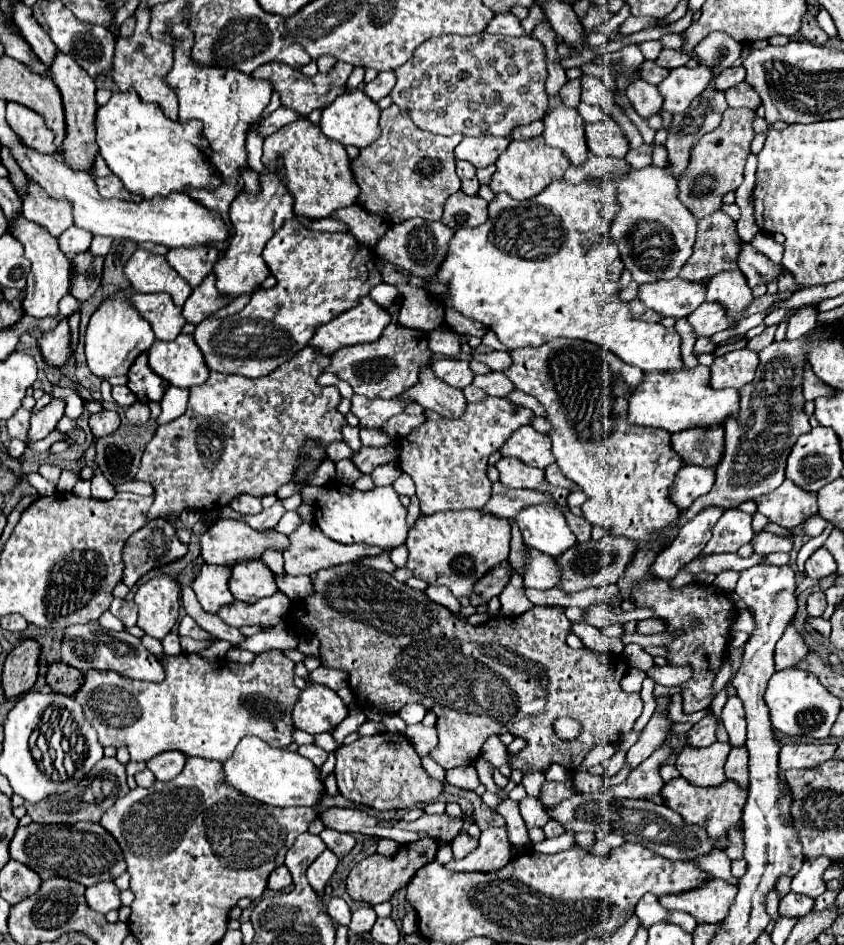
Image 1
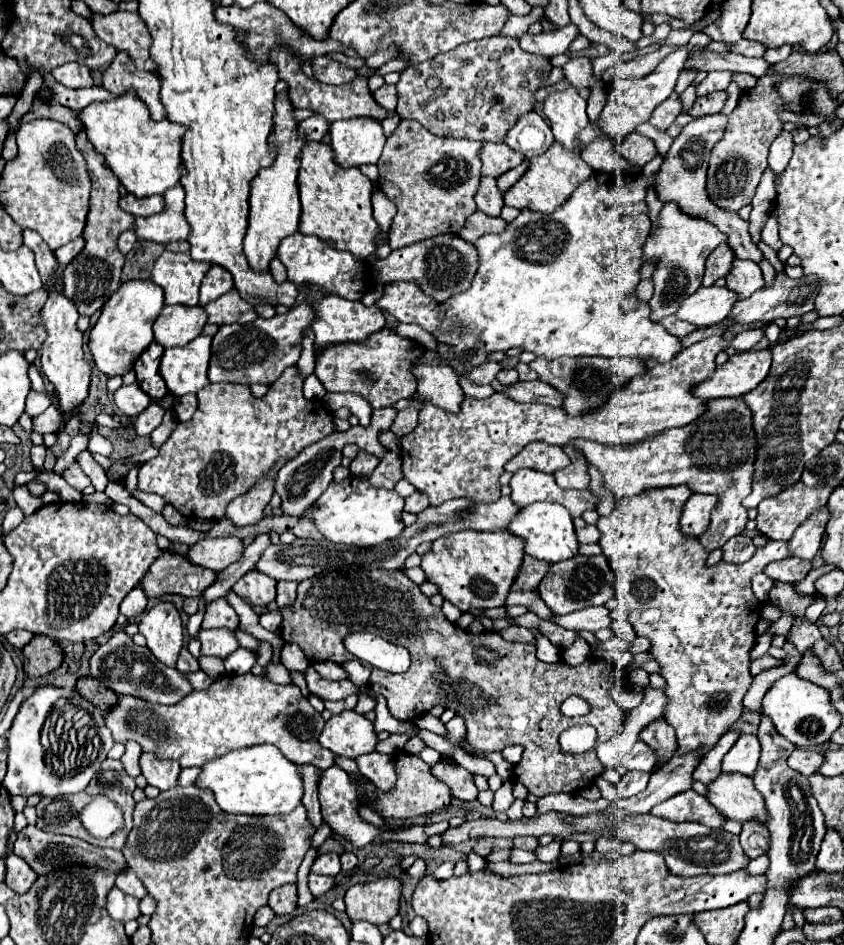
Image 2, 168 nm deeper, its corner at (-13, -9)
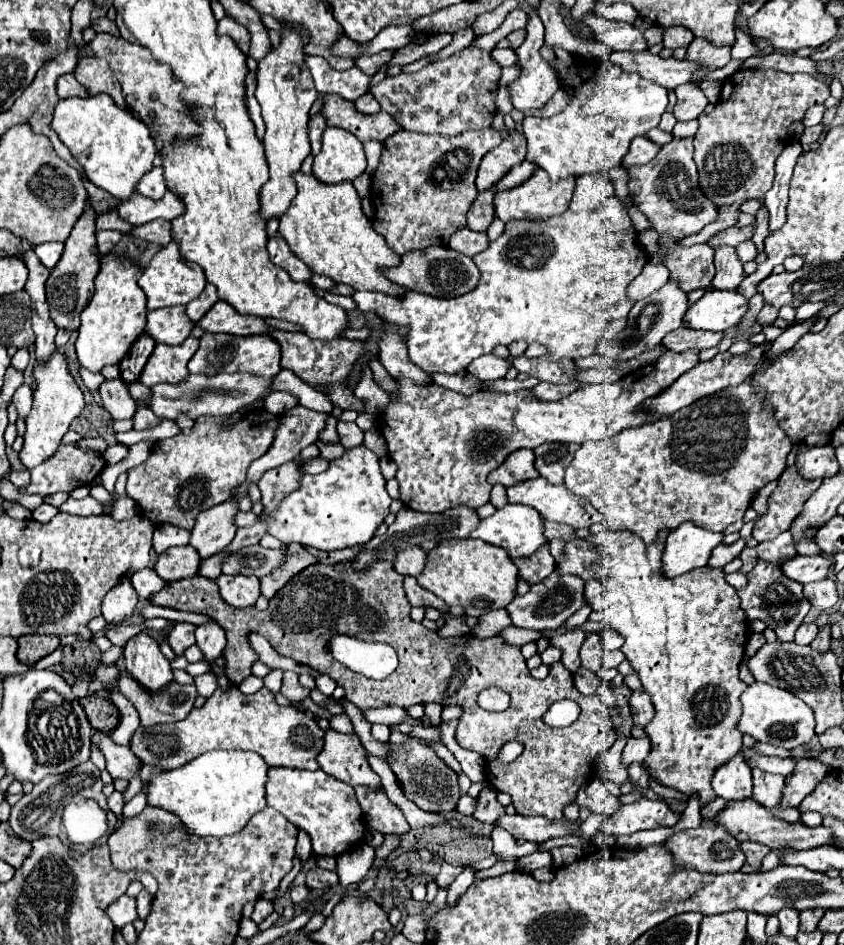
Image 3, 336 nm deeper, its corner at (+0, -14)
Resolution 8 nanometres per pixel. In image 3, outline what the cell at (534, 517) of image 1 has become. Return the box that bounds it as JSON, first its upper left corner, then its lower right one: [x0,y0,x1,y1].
[469,505,549,559]

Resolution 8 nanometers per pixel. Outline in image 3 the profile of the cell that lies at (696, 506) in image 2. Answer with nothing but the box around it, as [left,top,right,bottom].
[663,523,723,577]

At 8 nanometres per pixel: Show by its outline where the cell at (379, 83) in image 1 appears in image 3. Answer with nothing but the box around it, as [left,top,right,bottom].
[355,91,381,113]

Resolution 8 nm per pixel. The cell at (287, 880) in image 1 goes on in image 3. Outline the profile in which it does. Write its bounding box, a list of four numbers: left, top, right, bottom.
[251,897,273,923]

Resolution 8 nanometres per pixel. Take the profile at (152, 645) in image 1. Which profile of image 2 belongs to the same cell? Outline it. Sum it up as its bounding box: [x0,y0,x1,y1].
[184,670,213,690]

